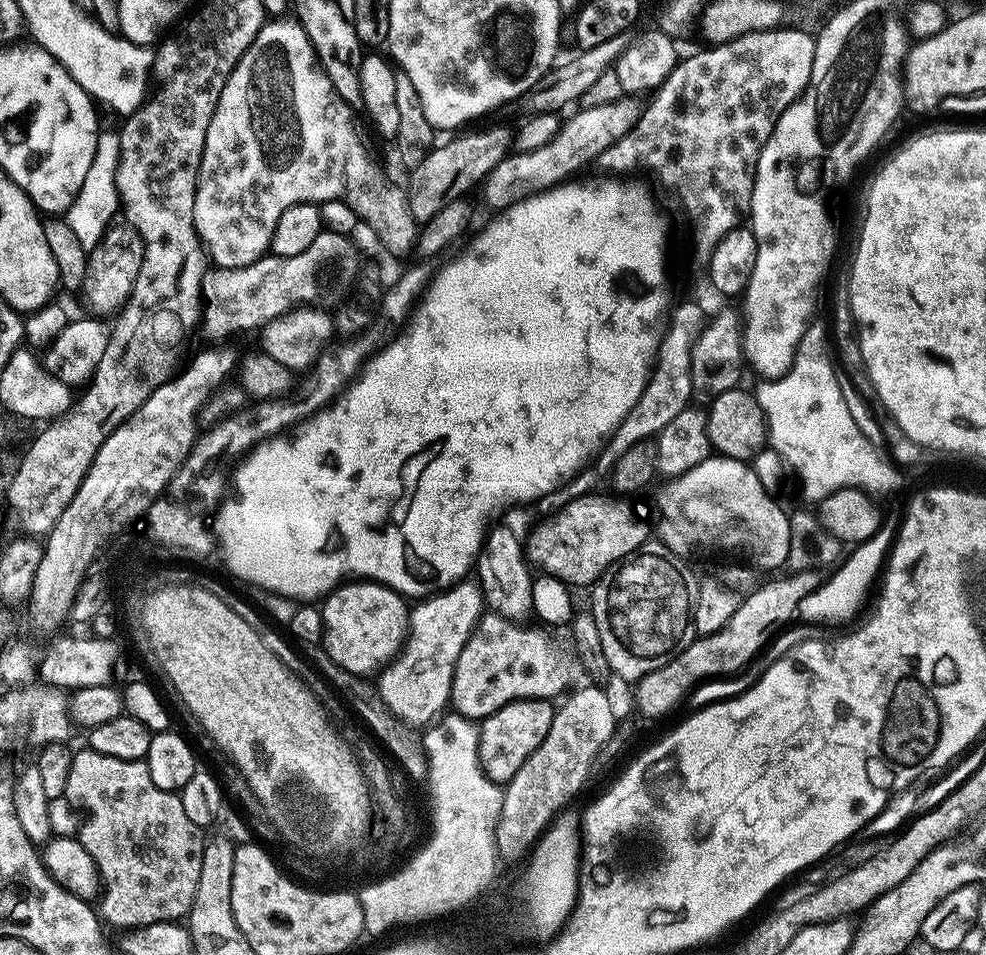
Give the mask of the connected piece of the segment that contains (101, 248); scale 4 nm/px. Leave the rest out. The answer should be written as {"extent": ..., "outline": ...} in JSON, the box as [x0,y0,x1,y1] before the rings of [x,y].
{"extent":[84,222,144,317],"outline":[[[116,222],[109,227],[87,256],[88,265],[84,268],[84,300],[96,311],[93,313],[97,317],[111,317],[119,313],[128,301],[134,286],[134,278],[138,278],[138,270],[142,270],[144,243],[130,225],[126,222]]]}

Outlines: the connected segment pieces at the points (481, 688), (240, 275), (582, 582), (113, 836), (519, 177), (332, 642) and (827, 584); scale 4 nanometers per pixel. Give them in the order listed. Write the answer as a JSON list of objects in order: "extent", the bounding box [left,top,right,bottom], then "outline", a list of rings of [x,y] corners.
[{"extent":[450,610,564,722],"outline":[[[488,610],[481,615],[480,619],[476,622],[476,627],[472,629],[472,637],[466,642],[466,646],[462,646],[462,654],[458,658],[456,663],[456,673],[452,679],[452,699],[450,701],[451,707],[455,709],[459,715],[468,717],[473,722],[479,722],[484,719],[485,716],[494,714],[502,706],[506,706],[512,700],[526,700],[529,697],[537,700],[552,700],[556,698],[556,695],[564,688],[564,664],[556,657],[556,652],[552,649],[552,644],[548,641],[548,636],[539,627],[536,628],[524,628],[528,626],[521,626],[519,623],[507,620],[501,616],[496,615],[495,612]]]},{"extent":[202,254,286,340],"outline":[[[265,254],[250,266],[216,268],[204,276],[202,297],[202,332],[212,340],[220,340],[231,332],[248,332],[251,328],[263,329],[265,324],[278,317],[274,308],[276,290],[282,288],[282,264],[286,256]]]},{"extent":[525,494,650,587],"outline":[[[589,494],[585,497],[576,497],[573,500],[569,500],[567,503],[561,505],[555,512],[556,514],[544,519],[536,528],[534,534],[526,540],[525,555],[531,565],[540,566],[540,570],[547,575],[552,575],[559,578],[564,584],[569,587],[573,586],[589,586],[595,585],[596,581],[600,579],[600,575],[606,571],[607,568],[612,567],[613,564],[621,561],[624,557],[630,555],[631,552],[638,552],[640,547],[644,544],[649,543],[650,536],[648,536],[648,524],[643,520],[642,517],[636,516],[636,512],[631,508],[630,505],[626,504],[625,499],[617,498],[615,495],[612,496],[596,496],[597,494]]]},{"extent":[64,746,205,930],"outline":[[[87,746],[81,748],[81,752],[73,751],[70,779],[66,781],[64,795],[82,813],[78,839],[100,871],[102,895],[98,900],[98,912],[103,923],[131,930],[183,921],[194,902],[194,890],[198,890],[205,833],[190,822],[177,793],[158,790],[158,786],[154,786],[154,778],[150,778],[144,760],[110,758],[110,754],[98,754]]]},{"extent":[483,94,642,210],"outline":[[[625,94],[612,104],[580,108],[567,121],[561,123],[559,132],[548,144],[529,152],[515,152],[504,157],[502,162],[483,181],[484,196],[492,210],[503,210],[518,200],[524,200],[545,188],[555,188],[569,178],[575,177],[579,168],[595,161],[611,144],[620,139],[638,122],[642,104],[635,95]]]},{"extent":[322,582,410,678],"outline":[[[344,582],[339,588],[332,589],[322,600],[324,614],[323,651],[338,666],[352,673],[356,678],[368,678],[368,675],[379,673],[381,669],[392,663],[408,639],[408,618],[410,608],[405,597],[384,584],[375,582]]]},{"extent":[798,522,894,626],"outline":[[[888,522],[881,523],[880,529],[865,540],[863,544],[855,549],[856,552],[844,565],[841,563],[835,569],[836,573],[832,577],[825,579],[819,588],[815,588],[806,598],[802,598],[798,613],[801,621],[811,625],[829,626],[828,624],[844,624],[860,608],[860,603],[864,600],[864,595],[868,592],[868,587],[872,584],[872,579],[881,571],[886,557],[894,543],[894,528]]]}]

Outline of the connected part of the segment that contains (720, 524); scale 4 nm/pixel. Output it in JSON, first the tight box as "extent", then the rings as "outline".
{"extent":[656,454,792,568],"outline":[[[713,454],[681,476],[665,479],[663,483],[660,497],[656,500],[660,507],[659,539],[677,556],[688,558],[691,552],[733,552],[734,555],[749,560],[756,568],[780,568],[789,563],[792,533],[789,513],[780,509],[773,493],[762,490],[762,484],[758,482],[754,470],[745,461]]]}

